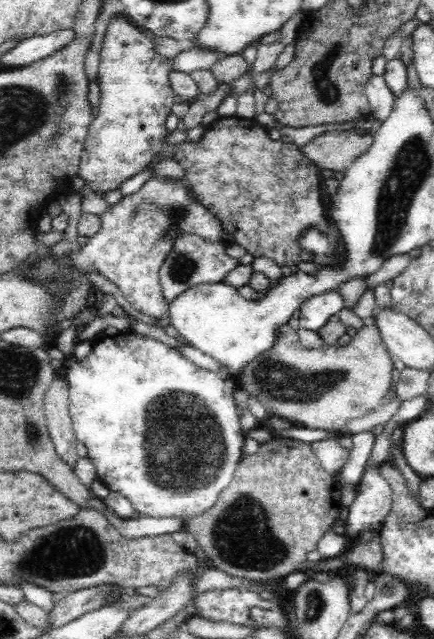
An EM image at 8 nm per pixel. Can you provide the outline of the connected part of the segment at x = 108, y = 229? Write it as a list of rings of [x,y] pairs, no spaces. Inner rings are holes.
[[[149,177],[145,183],[133,194],[121,195],[121,199],[113,205],[108,205],[107,210],[99,216],[99,231],[93,237],[88,237],[87,242],[79,249],[69,251],[71,264],[79,268],[87,278],[92,273],[100,274],[105,279],[113,282],[123,292],[125,299],[133,309],[151,317],[168,317],[169,303],[164,299],[160,286],[160,267],[163,265],[168,253],[172,250],[177,238],[185,234],[197,234],[207,242],[226,243],[222,238],[224,227],[222,223],[203,205],[191,192],[185,177],[173,179],[166,177]]]

